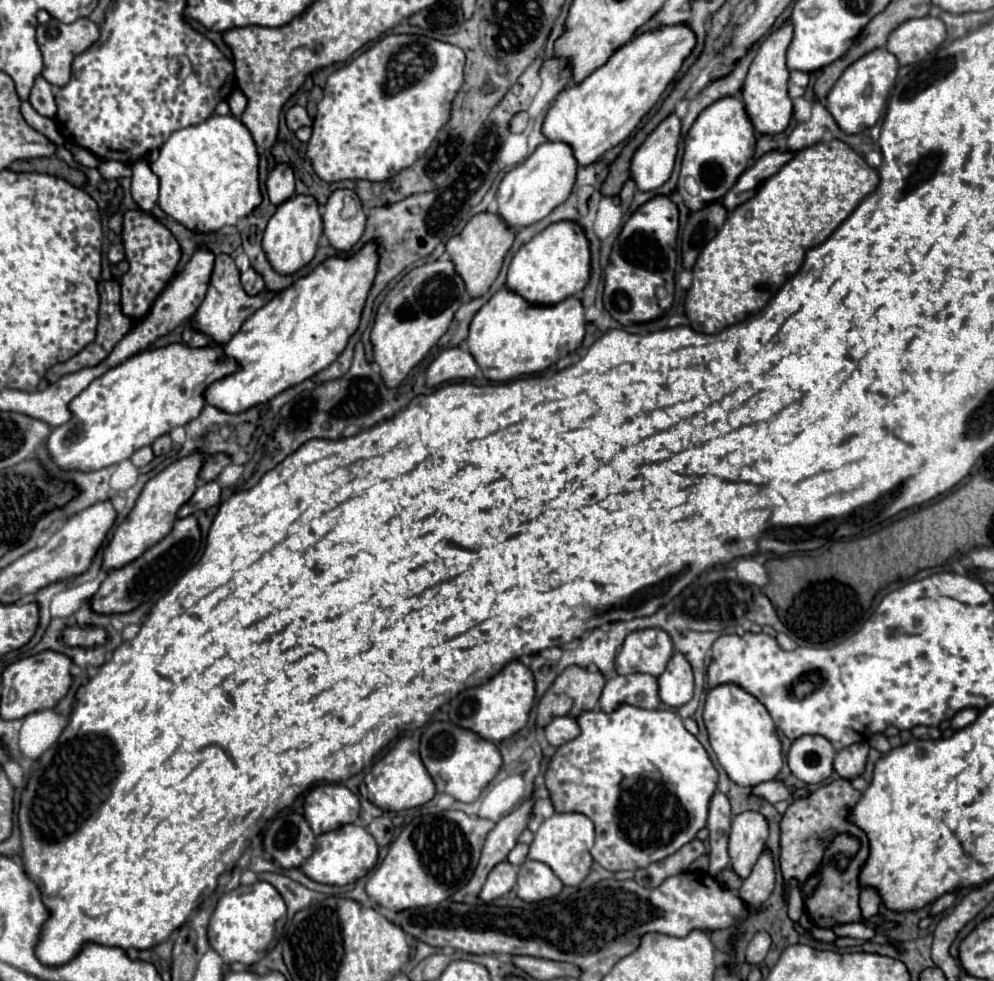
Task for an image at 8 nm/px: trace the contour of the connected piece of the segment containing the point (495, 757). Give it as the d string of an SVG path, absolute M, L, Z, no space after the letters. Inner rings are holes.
M442 721L430 723L422 733L420 757L436 783L436 791L448 793L462 803L474 803L480 797L482 789L498 775L502 767L502 757L494 743L484 741L480 735L468 729L460 729L452 723Z

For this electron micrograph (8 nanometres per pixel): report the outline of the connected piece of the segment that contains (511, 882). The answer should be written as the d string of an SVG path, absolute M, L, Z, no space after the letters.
M508 861L498 863L488 875L488 879L480 891L480 899L490 903L494 899L504 897L516 885L516 877L518 877L518 871L514 865L510 865Z

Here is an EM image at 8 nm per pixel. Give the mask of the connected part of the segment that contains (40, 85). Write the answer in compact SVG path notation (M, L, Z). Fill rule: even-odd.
M42 77L36 79L32 93L30 93L30 105L44 117L54 119L56 117L56 101L54 101L54 91L52 85L48 81L44 81Z

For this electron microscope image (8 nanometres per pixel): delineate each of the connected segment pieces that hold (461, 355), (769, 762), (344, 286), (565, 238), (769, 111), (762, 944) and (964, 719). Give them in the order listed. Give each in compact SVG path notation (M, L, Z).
M460 347L444 349L428 367L426 385L436 387L452 379L472 379L478 371L474 357Z
M720 685L710 689L704 707L704 723L718 763L736 785L754 787L758 783L776 779L784 763L782 743L776 735L772 717L764 705L756 701L756 697L744 693L744 689L736 685Z
M368 241L368 243L364 243L364 247L360 251L356 251L350 257L340 257L340 255L328 257L310 275L304 275L288 289L282 289L276 295L276 299L272 297L262 309L258 309L242 325L242 329L232 337L232 341L224 345L224 355L234 357L240 363L240 371L212 383L204 393L206 403L214 405L218 409L224 409L228 413L240 413L254 405L270 401L284 389L298 385L298 383L314 377L322 369L330 367L330 363L336 361L336 357L346 349L348 339L354 335L354 331L360 325L360 313L364 309L366 297L368 297L374 277L378 273L378 261L380 261L378 243Z
M558 221L540 231L536 237L532 237L518 249L508 267L506 287L512 289L514 293L520 293L532 305L556 305L566 297L578 295L586 287L588 279L590 279L590 241L584 229L576 221Z
M784 23L778 31L770 33L768 39L760 43L760 49L750 65L748 77L742 87L742 101L746 105L746 113L754 125L754 129L762 135L776 135L786 131L792 119L792 99L788 95L788 79L790 69L786 67L786 51L792 41L792 25Z
M756 933L746 949L746 961L750 965L758 965L764 961L766 953L770 949L770 935L768 933Z
M966 707L966 709L962 709L962 711L958 711L958 713L954 715L952 727L954 727L954 729L962 729L962 727L970 725L976 717L978 717L978 709L976 709L976 707Z

